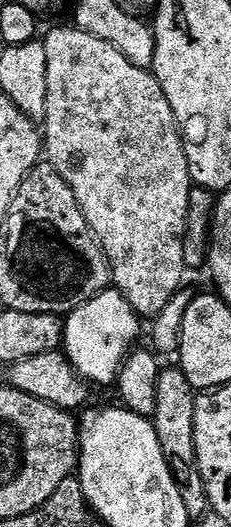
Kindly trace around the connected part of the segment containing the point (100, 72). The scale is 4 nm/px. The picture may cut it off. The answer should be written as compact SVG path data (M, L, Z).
M74 24L59 25L51 29L42 38L45 47L45 83L47 84L47 114L41 122L41 133L45 138L45 157L49 164L58 171L61 179L69 183L89 227L95 233L103 254L107 256L107 262L111 264L111 280L114 288L133 307L133 311L143 319L154 319L159 313L164 312L166 304L173 299L176 292L184 288L185 281L185 258L182 241L185 239L186 215L189 211L189 197L192 188L191 176L189 175L189 163L183 146L183 136L179 133L179 125L175 122L173 107L169 107L169 99L165 99L165 91L161 91L161 83L156 79L151 69L133 67L121 51L113 47L113 43L105 43L105 39L97 39L89 31L76 29Z

